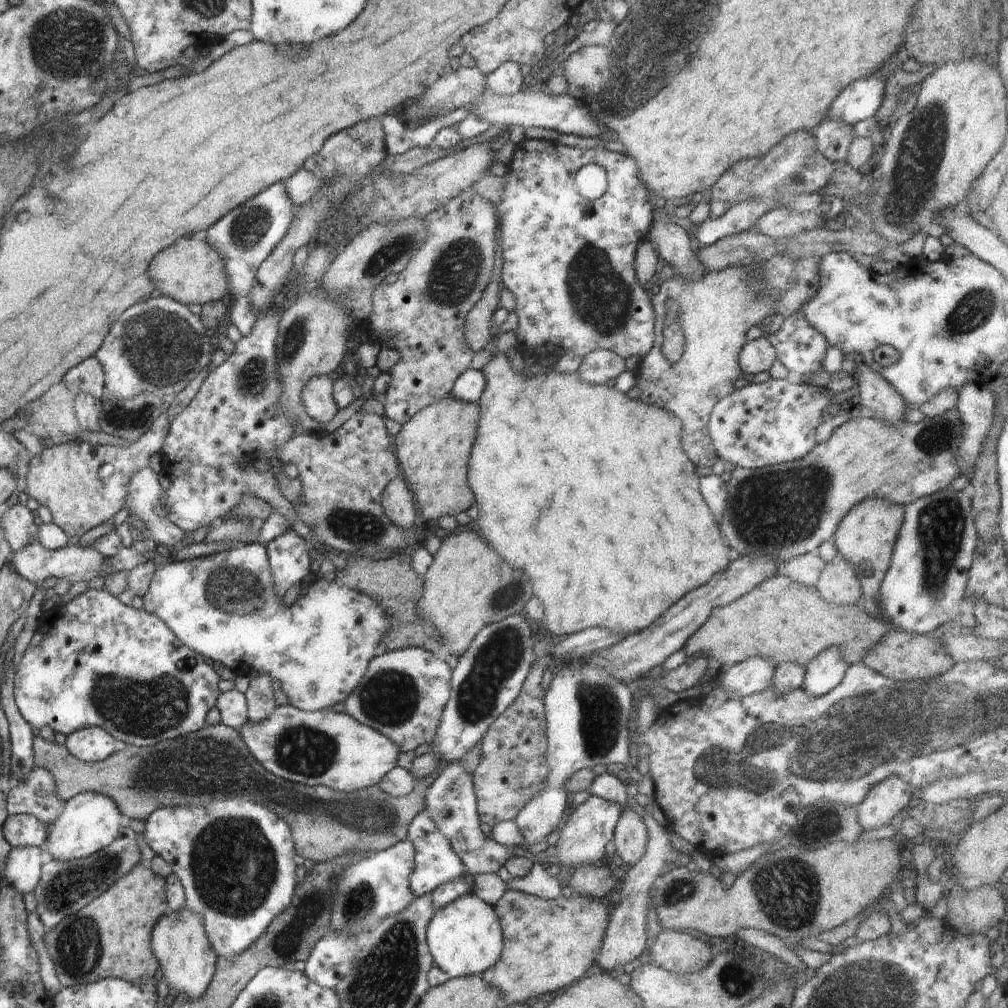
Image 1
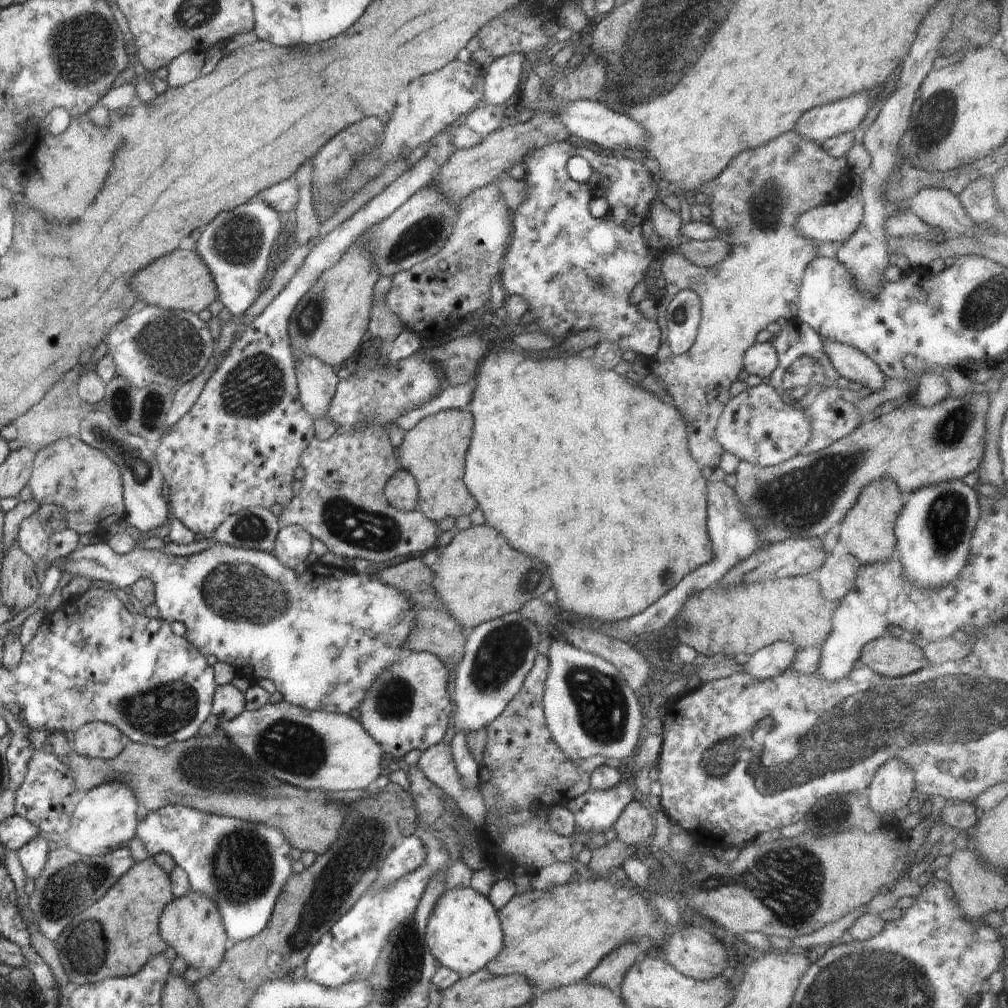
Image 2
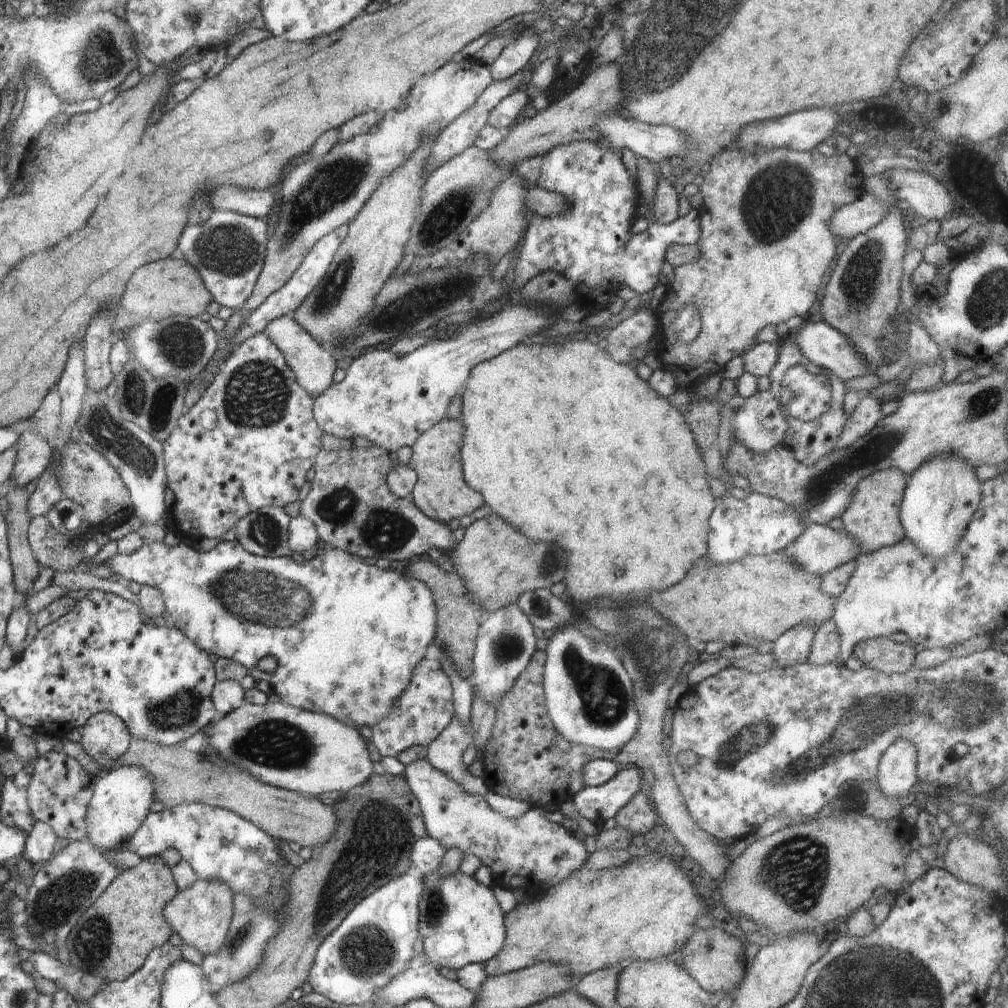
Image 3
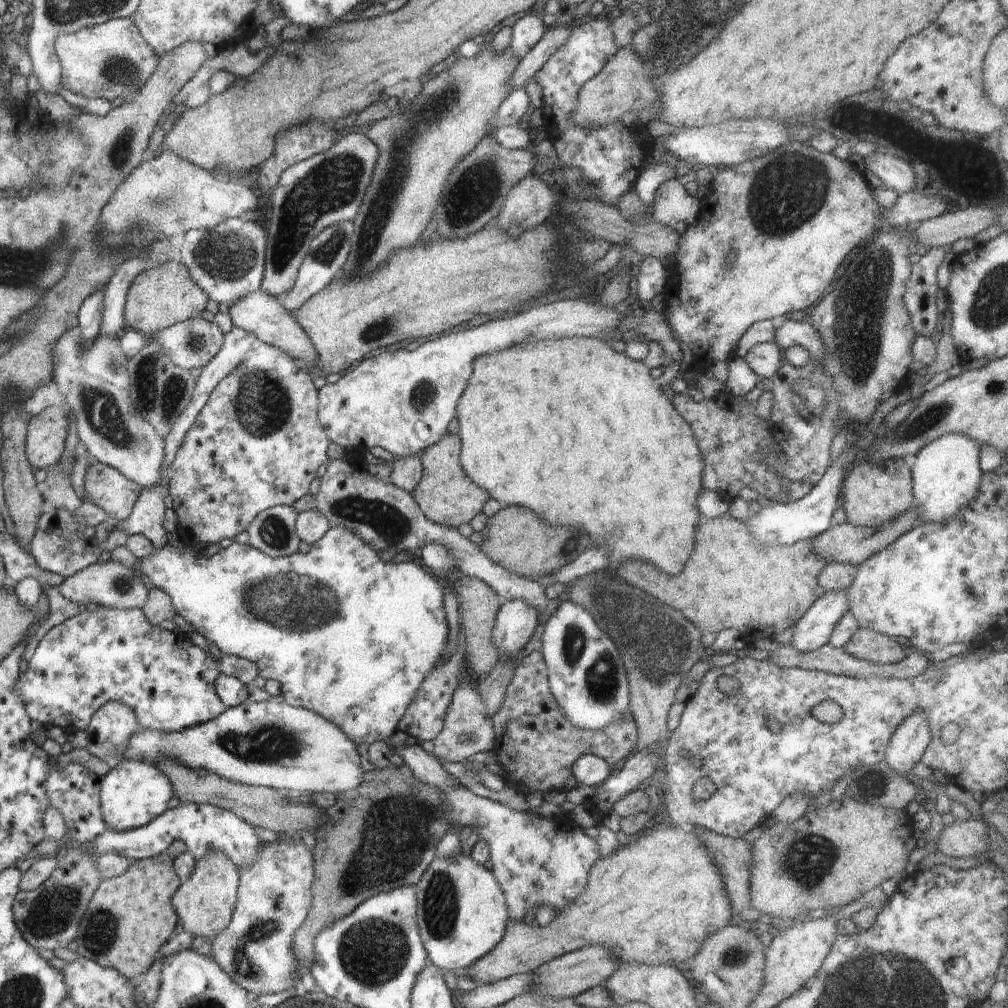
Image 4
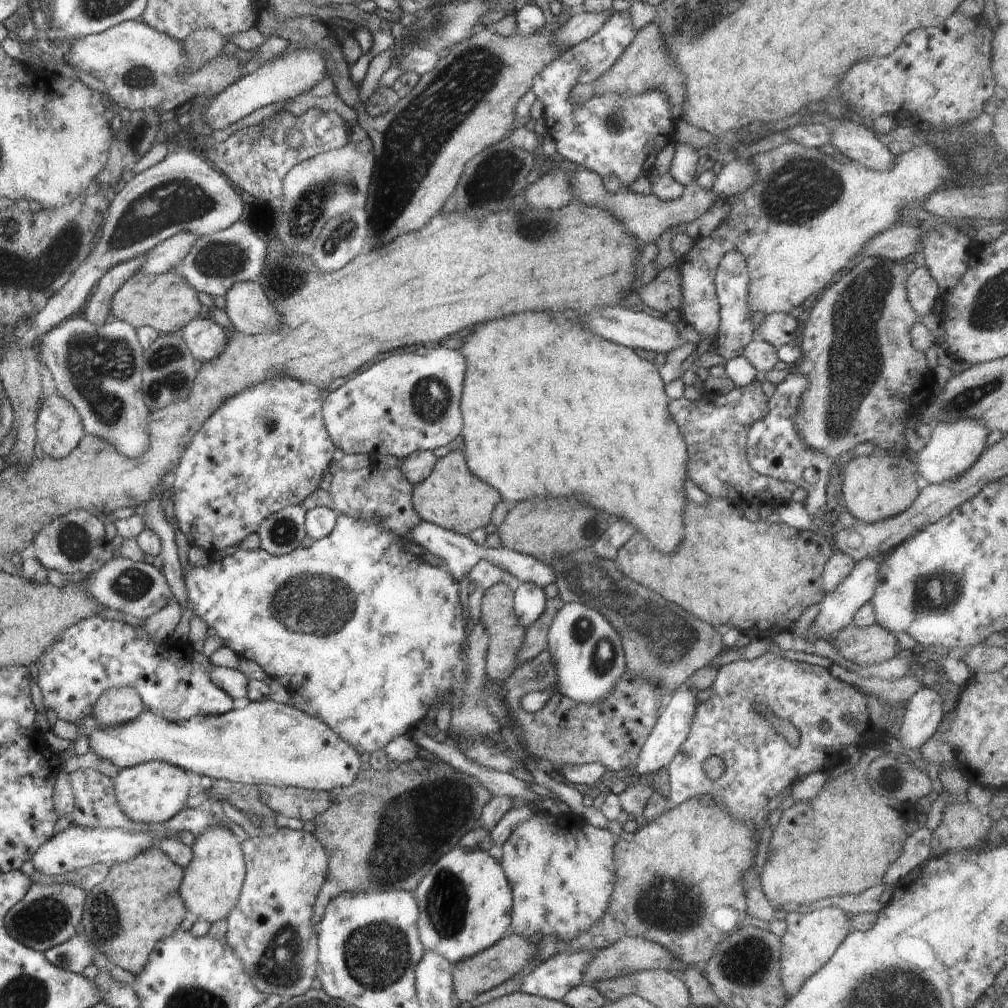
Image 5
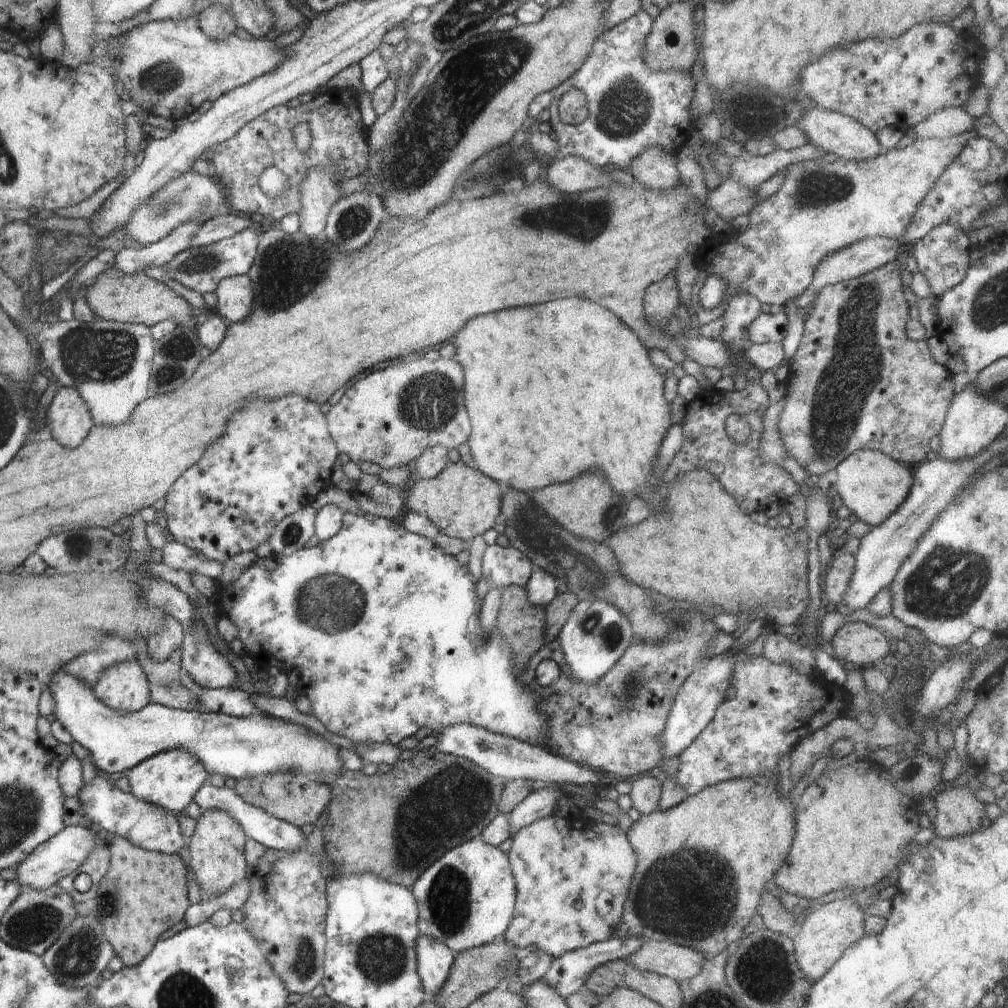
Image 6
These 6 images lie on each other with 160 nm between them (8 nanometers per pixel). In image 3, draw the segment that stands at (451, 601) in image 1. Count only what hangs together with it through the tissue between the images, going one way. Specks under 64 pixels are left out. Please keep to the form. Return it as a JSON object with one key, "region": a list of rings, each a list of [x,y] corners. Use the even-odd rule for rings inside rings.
{"region":[[[494,512],[475,519],[466,527],[464,538],[454,546],[451,557],[454,568],[465,582],[466,591],[481,604],[485,614],[516,604],[523,592],[550,589],[553,584],[564,580],[568,566],[568,552],[564,552],[562,546],[527,539]]]}

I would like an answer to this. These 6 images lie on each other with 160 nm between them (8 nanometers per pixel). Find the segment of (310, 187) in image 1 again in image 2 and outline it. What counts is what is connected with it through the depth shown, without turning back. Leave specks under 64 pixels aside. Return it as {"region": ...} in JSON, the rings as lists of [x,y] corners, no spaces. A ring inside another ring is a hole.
{"region":[[[295,177],[280,181],[267,189],[261,190],[256,198],[261,198],[284,218],[290,216],[298,201],[298,188]]]}

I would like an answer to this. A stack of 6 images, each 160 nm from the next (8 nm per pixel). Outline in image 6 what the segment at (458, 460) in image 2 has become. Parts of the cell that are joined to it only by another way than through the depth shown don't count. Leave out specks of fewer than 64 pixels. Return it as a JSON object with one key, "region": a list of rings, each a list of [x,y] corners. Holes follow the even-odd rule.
{"region":[[[462,461],[449,462],[433,479],[414,480],[412,486],[408,488],[405,506],[407,511],[430,519],[435,524],[437,532],[470,542],[500,520],[504,491],[505,487],[501,483],[482,474],[477,468],[469,467]]]}

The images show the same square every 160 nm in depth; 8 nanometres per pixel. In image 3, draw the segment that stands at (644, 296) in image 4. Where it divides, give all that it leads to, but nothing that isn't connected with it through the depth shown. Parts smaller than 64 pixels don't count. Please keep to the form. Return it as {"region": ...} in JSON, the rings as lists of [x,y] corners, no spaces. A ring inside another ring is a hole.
{"region":[[[574,141],[565,145],[554,147],[549,153],[543,155],[542,170],[536,185],[547,191],[557,192],[566,198],[568,212],[553,216],[540,217],[532,215],[527,224],[527,231],[523,236],[520,255],[512,263],[507,279],[516,286],[524,286],[531,278],[546,271],[554,271],[566,276],[576,284],[578,290],[584,290],[582,296],[586,300],[584,310],[576,308],[577,316],[584,316],[596,311],[600,306],[607,307],[617,296],[620,285],[628,285],[636,293],[652,293],[654,287],[659,284],[660,271],[665,262],[665,252],[668,245],[696,245],[701,237],[701,218],[699,210],[691,209],[684,217],[678,217],[668,224],[657,222],[655,218],[649,223],[647,230],[632,236],[630,226],[636,220],[638,206],[638,192],[636,184],[632,181],[633,168],[630,158],[623,152],[616,151],[601,141]]]}

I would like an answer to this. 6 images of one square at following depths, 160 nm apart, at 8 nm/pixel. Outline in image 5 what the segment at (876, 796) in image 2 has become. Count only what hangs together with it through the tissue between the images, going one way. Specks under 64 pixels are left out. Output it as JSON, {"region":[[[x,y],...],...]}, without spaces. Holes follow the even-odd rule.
{"region":[[[924,686],[905,706],[903,723],[896,738],[908,748],[920,748],[938,730],[944,715],[940,693]]]}

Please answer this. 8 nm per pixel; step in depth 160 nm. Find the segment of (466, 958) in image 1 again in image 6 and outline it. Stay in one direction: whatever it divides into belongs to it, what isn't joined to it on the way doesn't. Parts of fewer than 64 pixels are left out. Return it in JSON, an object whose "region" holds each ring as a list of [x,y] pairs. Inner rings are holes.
{"region":[[[480,838],[446,852],[410,889],[419,910],[420,935],[443,942],[454,954],[492,943],[514,916],[517,890],[508,855]]]}

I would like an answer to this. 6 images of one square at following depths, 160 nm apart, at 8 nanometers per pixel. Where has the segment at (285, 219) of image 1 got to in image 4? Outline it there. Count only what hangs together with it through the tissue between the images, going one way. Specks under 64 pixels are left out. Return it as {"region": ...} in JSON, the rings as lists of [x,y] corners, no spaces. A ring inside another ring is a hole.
{"region":[[[244,217],[224,218],[211,229],[189,230],[179,247],[181,263],[210,300],[228,304],[261,288],[267,249],[266,231]]]}

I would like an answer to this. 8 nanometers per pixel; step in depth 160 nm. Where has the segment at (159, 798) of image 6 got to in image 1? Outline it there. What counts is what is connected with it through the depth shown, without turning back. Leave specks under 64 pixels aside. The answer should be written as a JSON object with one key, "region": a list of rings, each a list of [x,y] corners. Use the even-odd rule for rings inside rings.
{"region":[[[86,792],[74,796],[65,802],[62,812],[50,825],[50,834],[46,838],[46,851],[52,859],[62,862],[72,862],[94,855],[109,847],[118,839],[121,833],[120,820],[122,814],[120,806],[108,796],[96,792]]]}

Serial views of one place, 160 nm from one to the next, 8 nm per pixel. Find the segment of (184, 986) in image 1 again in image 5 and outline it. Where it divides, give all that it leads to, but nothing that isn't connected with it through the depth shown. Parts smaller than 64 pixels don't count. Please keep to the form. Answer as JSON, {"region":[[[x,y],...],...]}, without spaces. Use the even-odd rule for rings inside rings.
{"region":[[[214,825],[197,836],[191,849],[193,857],[183,870],[179,893],[189,917],[212,924],[226,918],[238,900],[246,874],[241,840],[228,827]]]}

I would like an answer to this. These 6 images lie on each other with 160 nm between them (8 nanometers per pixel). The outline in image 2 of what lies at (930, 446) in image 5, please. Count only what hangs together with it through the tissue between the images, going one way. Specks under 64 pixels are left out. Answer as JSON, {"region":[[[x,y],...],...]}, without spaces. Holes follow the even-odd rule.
{"region":[[[961,479],[920,487],[906,497],[895,522],[895,535],[897,538],[896,553],[908,583],[924,591],[929,590],[930,587],[948,584],[960,574],[970,556],[971,538],[982,513],[978,499],[977,489],[966,485]]]}

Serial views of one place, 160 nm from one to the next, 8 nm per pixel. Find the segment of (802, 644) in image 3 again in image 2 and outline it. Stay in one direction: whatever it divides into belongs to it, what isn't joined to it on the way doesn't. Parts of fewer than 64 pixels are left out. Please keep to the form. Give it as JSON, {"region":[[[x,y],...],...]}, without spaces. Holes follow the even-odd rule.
{"region":[[[773,642],[771,645],[753,652],[752,657],[744,664],[744,671],[757,679],[772,678],[792,667],[797,650],[798,648],[795,648],[791,642]]]}

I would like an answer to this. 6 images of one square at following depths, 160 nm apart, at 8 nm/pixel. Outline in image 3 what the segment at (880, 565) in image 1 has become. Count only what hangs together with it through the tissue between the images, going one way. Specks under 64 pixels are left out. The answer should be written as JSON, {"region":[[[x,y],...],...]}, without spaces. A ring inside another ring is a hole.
{"region":[[[896,467],[876,471],[857,484],[841,519],[844,532],[859,544],[862,552],[891,547],[905,538],[899,510],[906,485],[906,475]]]}

